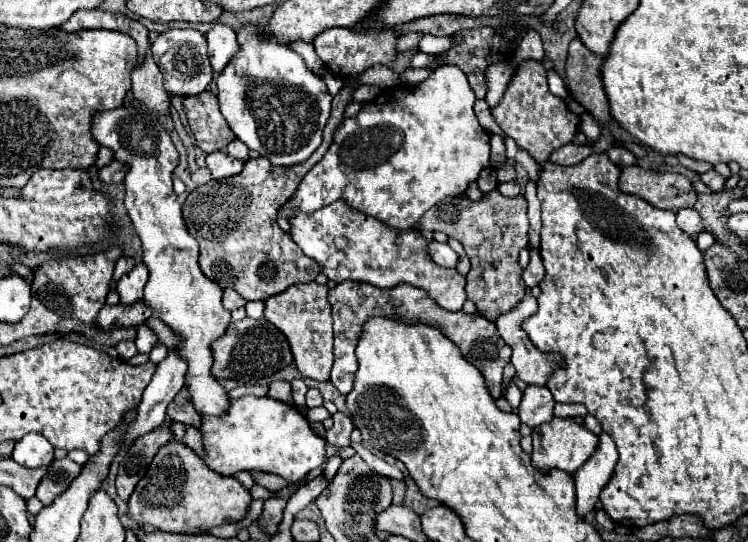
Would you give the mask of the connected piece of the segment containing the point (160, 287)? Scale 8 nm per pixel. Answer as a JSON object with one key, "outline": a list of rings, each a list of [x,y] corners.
{"outline":[[[133,101],[129,107],[97,115],[93,119],[93,135],[103,147],[115,151],[117,161],[131,167],[125,177],[125,207],[137,235],[141,237],[143,261],[149,269],[143,303],[149,305],[177,337],[181,337],[175,351],[187,361],[185,389],[189,391],[195,411],[201,417],[223,417],[229,411],[231,401],[225,387],[211,375],[211,343],[225,335],[231,313],[221,305],[223,291],[213,281],[203,277],[197,263],[199,245],[187,233],[181,217],[181,201],[171,185],[171,173],[179,161],[177,149],[173,147],[161,121],[143,109],[143,105]]]}

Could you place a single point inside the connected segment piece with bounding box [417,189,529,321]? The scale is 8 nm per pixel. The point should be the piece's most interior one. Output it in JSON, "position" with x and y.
{"position":[493,230]}

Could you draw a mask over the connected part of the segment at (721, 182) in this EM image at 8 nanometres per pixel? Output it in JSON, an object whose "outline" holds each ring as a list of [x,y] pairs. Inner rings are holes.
{"outline":[[[713,169],[707,171],[707,173],[703,173],[703,175],[701,175],[701,181],[703,181],[713,193],[719,193],[719,191],[725,187],[725,179],[723,179],[717,171],[713,171]]]}

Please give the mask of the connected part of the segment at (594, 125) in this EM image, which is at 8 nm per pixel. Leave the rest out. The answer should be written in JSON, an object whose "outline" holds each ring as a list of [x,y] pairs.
{"outline":[[[587,111],[581,115],[580,130],[587,137],[587,144],[595,143],[600,137],[600,127],[594,117]]]}

